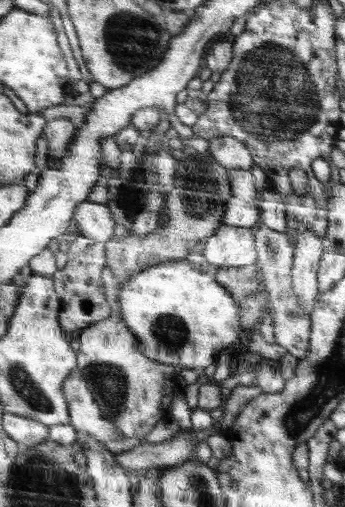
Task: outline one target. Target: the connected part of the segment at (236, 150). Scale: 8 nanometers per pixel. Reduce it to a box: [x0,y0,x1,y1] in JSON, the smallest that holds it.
[209,136,253,169]

